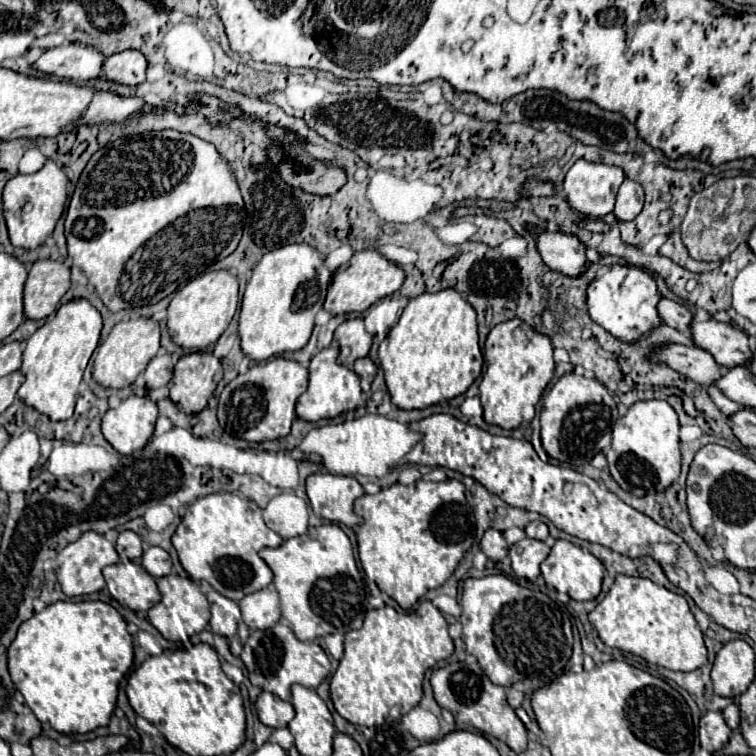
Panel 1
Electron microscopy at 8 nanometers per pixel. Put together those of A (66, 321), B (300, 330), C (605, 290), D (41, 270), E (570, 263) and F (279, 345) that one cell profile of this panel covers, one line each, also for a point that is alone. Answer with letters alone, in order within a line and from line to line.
A
B F
C
D
E

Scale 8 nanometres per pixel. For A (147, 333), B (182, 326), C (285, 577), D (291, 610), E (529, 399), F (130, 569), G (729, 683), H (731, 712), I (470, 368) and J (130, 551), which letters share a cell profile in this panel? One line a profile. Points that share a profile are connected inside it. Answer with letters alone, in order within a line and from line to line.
A
B
C D
E
F
G
H
I
J

